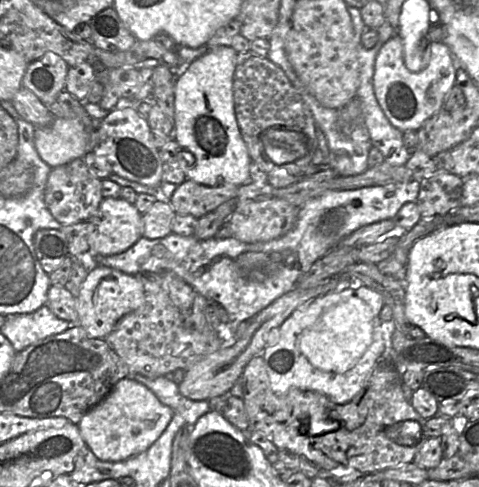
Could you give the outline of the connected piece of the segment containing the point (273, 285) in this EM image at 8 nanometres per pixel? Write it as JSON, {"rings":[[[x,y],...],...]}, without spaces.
{"rings":[[[411,180],[407,183],[362,187],[352,190],[325,191],[310,199],[299,208],[297,222],[286,235],[268,242],[245,243],[235,237],[226,239],[211,238],[199,240],[192,236],[179,236],[171,233],[163,238],[147,239],[141,237],[126,251],[111,256],[93,256],[96,263],[119,270],[125,274],[136,275],[139,272],[162,274],[172,271],[192,286],[196,293],[207,300],[214,300],[222,305],[229,316],[233,332],[242,321],[255,317],[261,310],[276,299],[293,290],[299,278],[306,273],[313,263],[336,247],[340,241],[357,229],[387,219],[394,219],[401,207],[408,202],[416,202],[420,182]]]}

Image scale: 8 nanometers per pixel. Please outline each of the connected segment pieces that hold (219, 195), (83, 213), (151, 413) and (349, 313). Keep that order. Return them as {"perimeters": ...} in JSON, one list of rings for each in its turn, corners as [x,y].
{"perimeters":[[[[186,179],[178,185],[169,203],[176,214],[192,215],[199,219],[213,212],[224,202],[236,199],[238,187],[234,184],[205,186]]],[[[83,158],[51,168],[44,190],[44,202],[61,226],[89,221],[97,213],[103,199],[102,180],[90,171]]],[[[126,377],[79,421],[78,428],[85,444],[102,461],[123,461],[147,450],[164,432],[173,410],[162,404],[145,385]]],[[[342,282],[340,289],[298,306],[279,327],[279,341],[273,346],[266,346],[261,354],[272,391],[282,396],[291,388],[298,388],[323,393],[337,404],[350,402],[361,389],[367,388],[370,377],[386,350],[386,328],[380,319],[384,304],[384,297],[378,291],[363,284]]]]}

